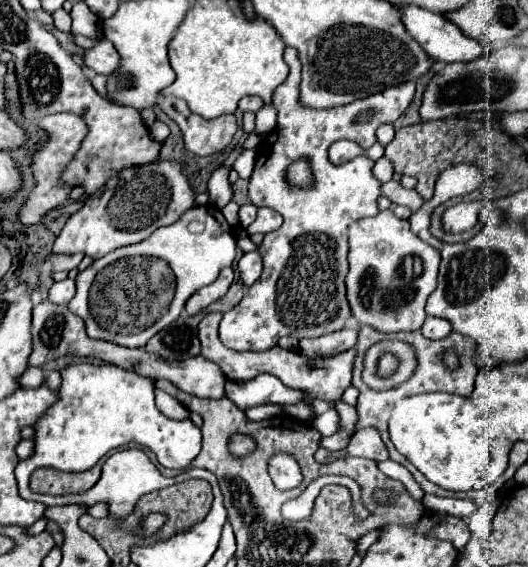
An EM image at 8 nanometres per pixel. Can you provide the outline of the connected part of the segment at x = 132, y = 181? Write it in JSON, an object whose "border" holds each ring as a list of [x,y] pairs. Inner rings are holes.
{"border":[[[153,162],[129,166],[117,176],[111,176],[111,180],[87,196],[83,200],[83,208],[67,220],[65,228],[55,240],[53,252],[83,252],[95,260],[113,252],[115,248],[143,242],[157,228],[177,222],[195,202],[195,192],[183,170],[185,168],[181,162]]]}

